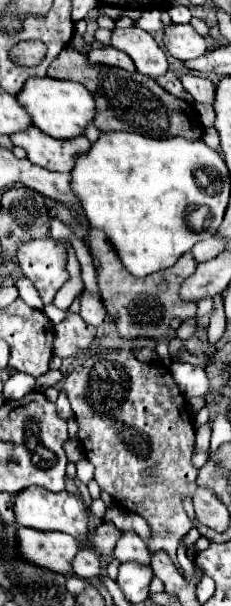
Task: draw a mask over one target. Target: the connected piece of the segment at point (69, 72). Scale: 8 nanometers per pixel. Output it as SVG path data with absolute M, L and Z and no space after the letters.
M67 47L59 57L49 65L49 77L77 81L85 85L95 99L95 127L101 131L133 131L153 139L167 137L183 137L191 141L199 141L203 137L203 125L193 109L193 123L189 117L191 105L175 95L167 93L155 79L143 77L141 73L129 73L119 67L91 63L87 55Z

